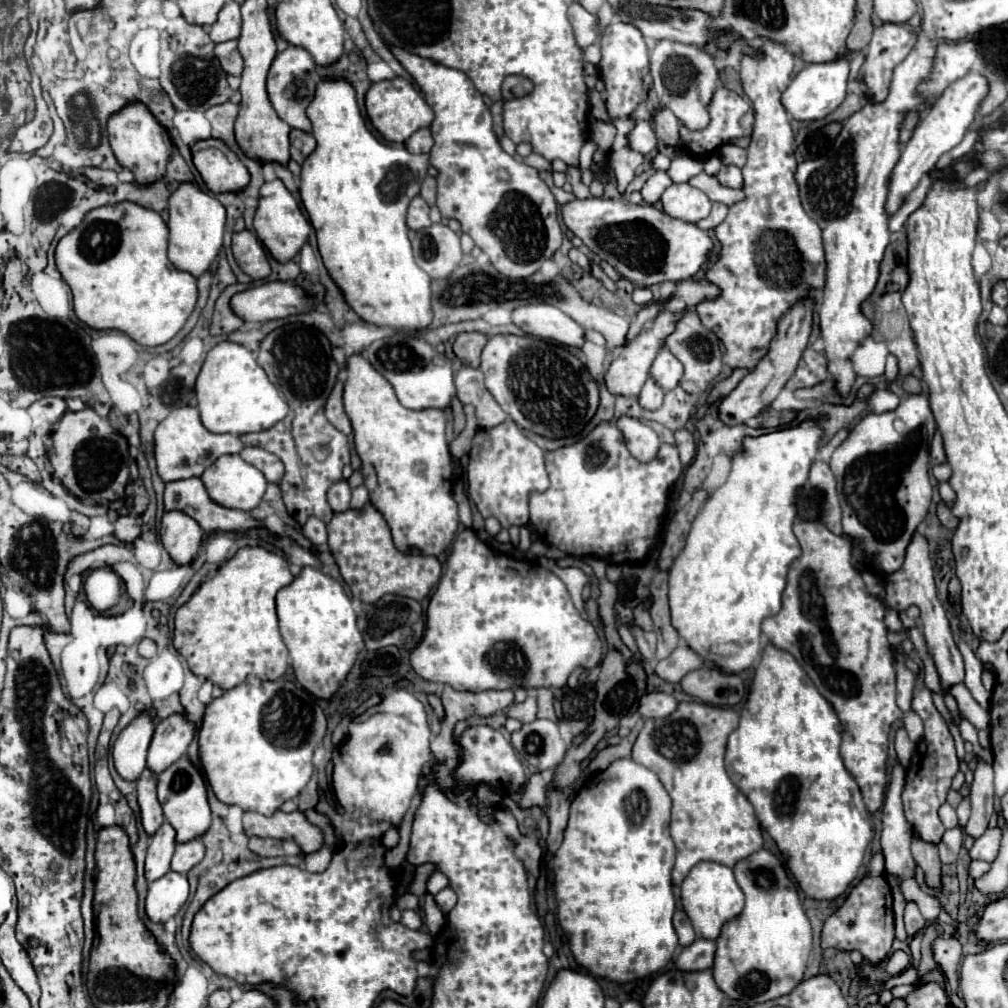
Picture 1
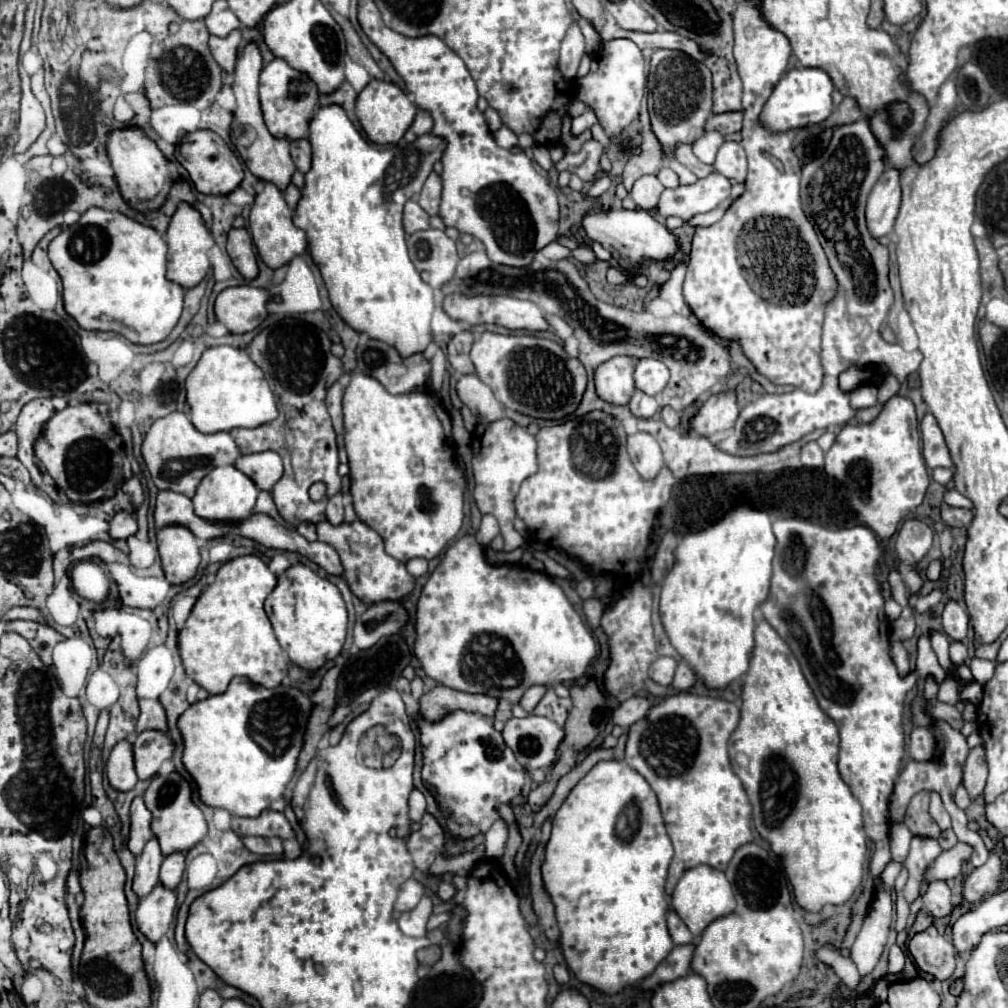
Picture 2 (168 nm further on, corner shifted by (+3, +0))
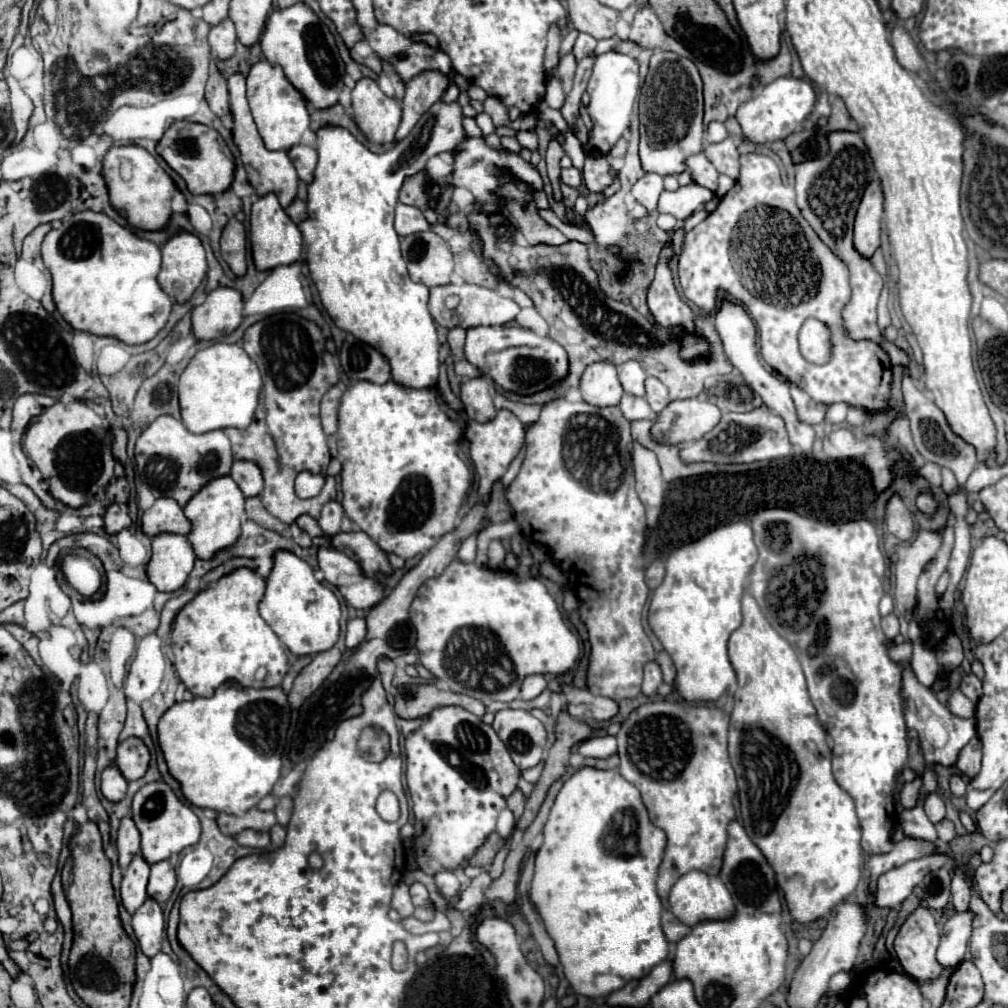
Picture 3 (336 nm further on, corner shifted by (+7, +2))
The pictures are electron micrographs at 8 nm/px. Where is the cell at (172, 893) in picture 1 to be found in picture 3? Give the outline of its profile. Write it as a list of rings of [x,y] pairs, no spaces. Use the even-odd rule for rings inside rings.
[[[146,899],[144,905],[132,915],[132,927],[142,953],[152,959],[160,951],[164,935],[164,915],[154,899]]]

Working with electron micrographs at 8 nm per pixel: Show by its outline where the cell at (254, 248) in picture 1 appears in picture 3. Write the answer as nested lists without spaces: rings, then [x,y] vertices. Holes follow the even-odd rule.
[[[236,217],[226,223],[220,239],[220,249],[222,259],[228,263],[232,273],[242,277],[246,273],[246,229]]]

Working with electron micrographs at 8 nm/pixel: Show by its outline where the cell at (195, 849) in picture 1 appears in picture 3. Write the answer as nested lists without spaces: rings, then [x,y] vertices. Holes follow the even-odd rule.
[[[160,861],[150,867],[148,879],[148,895],[158,903],[166,903],[176,887],[176,871],[172,869],[170,861]]]

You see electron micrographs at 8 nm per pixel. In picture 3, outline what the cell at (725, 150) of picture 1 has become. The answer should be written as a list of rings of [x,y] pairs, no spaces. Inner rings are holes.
[[[726,137],[720,143],[710,143],[704,147],[704,155],[716,167],[718,173],[724,173],[732,179],[738,179],[738,149],[732,137]]]

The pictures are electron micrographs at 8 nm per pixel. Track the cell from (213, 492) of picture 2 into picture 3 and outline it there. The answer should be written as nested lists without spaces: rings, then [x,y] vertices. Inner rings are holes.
[[[230,475],[218,477],[210,481],[210,485],[202,487],[184,507],[184,515],[188,517],[192,529],[188,533],[188,541],[198,559],[212,559],[218,551],[232,547],[240,537],[240,525],[244,517],[244,495],[234,483]]]

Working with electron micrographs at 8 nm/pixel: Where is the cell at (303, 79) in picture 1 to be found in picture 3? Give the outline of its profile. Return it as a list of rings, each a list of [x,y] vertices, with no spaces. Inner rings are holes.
[[[268,61],[256,63],[246,75],[246,97],[256,121],[258,133],[270,151],[288,151],[290,147],[300,143],[302,133],[310,127],[310,113],[300,91],[292,87],[292,83],[284,77],[282,69],[272,67]]]

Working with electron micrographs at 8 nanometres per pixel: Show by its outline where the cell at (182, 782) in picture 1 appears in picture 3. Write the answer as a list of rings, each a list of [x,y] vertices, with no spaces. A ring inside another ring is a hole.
[[[154,781],[138,789],[132,799],[132,819],[142,837],[142,857],[150,865],[196,845],[200,839],[200,819],[174,795],[174,791],[164,781]]]

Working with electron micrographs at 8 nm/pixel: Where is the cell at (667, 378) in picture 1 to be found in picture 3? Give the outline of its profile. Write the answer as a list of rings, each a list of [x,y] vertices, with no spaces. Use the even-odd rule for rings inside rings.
[[[626,361],[624,365],[620,365],[618,367],[618,379],[624,387],[624,393],[636,395],[636,397],[644,395],[646,371],[642,369],[642,365],[638,365],[638,361]]]

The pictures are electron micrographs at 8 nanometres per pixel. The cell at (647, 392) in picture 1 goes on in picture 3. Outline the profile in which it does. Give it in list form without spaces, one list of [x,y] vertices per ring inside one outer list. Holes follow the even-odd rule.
[[[624,395],[620,399],[620,411],[624,413],[624,417],[628,421],[638,421],[638,419],[650,419],[652,417],[652,409],[648,405],[648,401],[644,397],[630,397]]]

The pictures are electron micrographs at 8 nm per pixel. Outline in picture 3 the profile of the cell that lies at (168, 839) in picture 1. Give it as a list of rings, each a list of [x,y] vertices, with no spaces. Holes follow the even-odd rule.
[[[142,855],[134,857],[134,861],[130,863],[130,867],[122,877],[122,887],[120,887],[122,905],[128,913],[134,913],[146,901],[148,875],[150,875],[150,865],[142,859]]]

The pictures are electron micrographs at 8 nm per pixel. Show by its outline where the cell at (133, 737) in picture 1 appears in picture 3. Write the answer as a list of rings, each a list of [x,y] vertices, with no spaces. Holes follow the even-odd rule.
[[[106,767],[102,771],[102,781],[100,781],[100,791],[102,795],[116,803],[116,801],[122,801],[124,795],[126,795],[126,787],[128,787],[128,781],[122,777],[122,773],[118,771],[118,767]]]

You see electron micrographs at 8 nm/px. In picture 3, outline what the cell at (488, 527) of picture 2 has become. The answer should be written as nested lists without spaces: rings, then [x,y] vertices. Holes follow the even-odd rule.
[[[470,535],[470,537],[462,543],[456,559],[458,559],[458,561],[464,561],[464,563],[472,563],[474,557],[476,557],[476,535]]]

